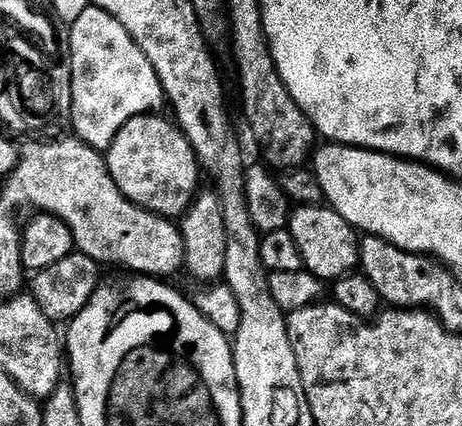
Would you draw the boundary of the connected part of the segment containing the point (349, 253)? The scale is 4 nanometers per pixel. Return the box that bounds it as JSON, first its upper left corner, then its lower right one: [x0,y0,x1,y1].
[287,205,361,280]

